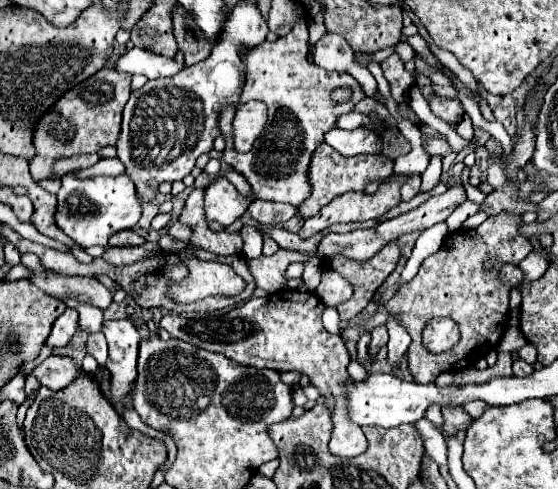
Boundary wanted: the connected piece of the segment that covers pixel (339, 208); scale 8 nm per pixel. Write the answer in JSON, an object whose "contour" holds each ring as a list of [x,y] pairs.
{"contour":[[[397,175],[395,181],[383,183],[379,191],[373,195],[367,195],[364,192],[349,192],[333,199],[329,205],[321,209],[321,213],[313,215],[311,219],[305,219],[305,223],[299,229],[299,237],[303,239],[313,237],[315,233],[335,223],[379,219],[401,201],[399,187],[403,185],[403,181],[405,181],[405,175]]]}

